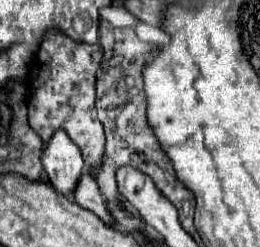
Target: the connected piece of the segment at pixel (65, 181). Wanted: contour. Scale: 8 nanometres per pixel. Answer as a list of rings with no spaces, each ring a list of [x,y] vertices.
[[[59,129],[57,133],[53,133],[47,147],[43,149],[41,161],[49,175],[51,185],[63,195],[73,193],[83,173],[83,157],[65,131]]]

